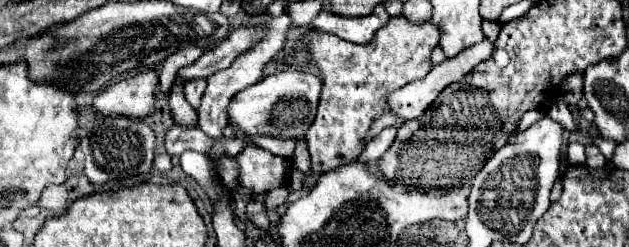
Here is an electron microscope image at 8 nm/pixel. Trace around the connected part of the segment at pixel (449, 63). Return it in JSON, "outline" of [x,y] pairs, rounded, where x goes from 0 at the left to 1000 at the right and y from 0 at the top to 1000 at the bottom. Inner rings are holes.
{"outline":[[[768,158],[765,174],[758,174],[758,182],[752,182],[752,190],[739,198],[739,206],[733,206],[733,223],[727,223],[727,231],[720,231],[720,239],[707,239],[701,263],[692,263],[692,271],[676,304],[676,320],[653,328],[653,336],[647,336],[644,352],[638,352],[638,360],[625,368],[622,385],[615,385],[612,409],[615,409],[618,441],[622,441],[622,457],[634,482],[634,498],[644,498],[644,490],[653,490],[653,482],[669,474],[669,466],[676,457],[676,441],[695,401],[695,385],[698,385],[714,336],[733,328],[742,296],[752,287],[752,271],[755,271],[758,255],[774,247],[774,239],[781,231],[781,215],[784,215],[784,174],[774,166],[774,158]]]}

